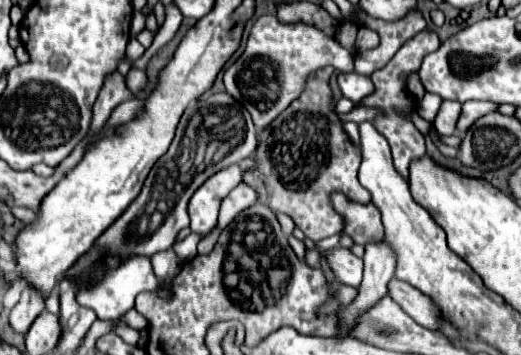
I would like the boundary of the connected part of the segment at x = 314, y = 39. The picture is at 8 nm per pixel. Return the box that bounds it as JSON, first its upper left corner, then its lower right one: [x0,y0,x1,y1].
[224,16,354,132]

